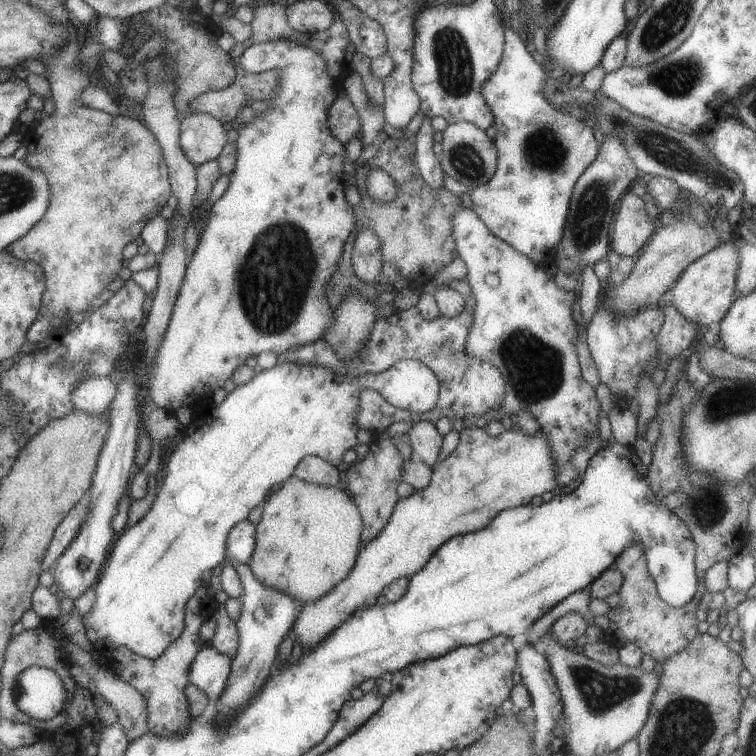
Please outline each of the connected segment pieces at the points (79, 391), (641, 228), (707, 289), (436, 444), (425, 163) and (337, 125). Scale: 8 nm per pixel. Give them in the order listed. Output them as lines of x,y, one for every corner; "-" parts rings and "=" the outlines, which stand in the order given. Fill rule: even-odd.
90,375
77,382
71,392
71,401
76,409
101,415
111,406
116,391
116,384
109,376
=
632,190
621,198
619,209
612,224
612,250
620,256
636,257
654,234
656,219
652,219
644,209
642,197
=
733,232
728,242
722,241
716,248
713,248
710,252
702,255
696,262
693,262
680,275
676,284
671,288
672,301
668,303
674,305
687,319
698,323
703,330
709,327
710,324
718,324
724,318
724,315
728,312
728,309
736,299
735,284
737,272
739,271
739,264
739,248
737,247
737,238
=
418,421
408,429
409,443
412,445
414,456
434,467
443,447
443,437
438,433
435,423
=
424,118
420,130
415,134
415,161
422,178
433,189
444,189
444,175
441,159
434,154
434,128
431,118
=
344,92
338,94
330,105
327,117
330,134
335,136
338,142
346,145
352,136
358,135
361,138
360,114

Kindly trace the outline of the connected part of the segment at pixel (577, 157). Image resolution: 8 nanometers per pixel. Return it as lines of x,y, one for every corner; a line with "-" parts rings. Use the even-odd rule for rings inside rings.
510,27
505,28
505,49
503,50
503,57
501,58
499,67
483,82
481,93
482,98
486,101
488,108
492,111
494,124
496,124
497,135
495,138
495,145
497,148
497,169
494,176
482,186
470,190
473,208
475,209
476,216
483,220
483,223
495,233
500,240
507,241
512,248
518,250
522,254
529,256
535,263
544,264
546,254
552,252
552,248
556,248
557,244
564,236
566,219
568,218
568,211
571,203
571,196
578,178
589,164
592,164
599,153
599,144
594,137
594,129
588,126
586,122
580,120
578,117
572,115
565,115
562,111
558,110
546,97
545,97
545,83
548,79
547,64
537,56
534,56
527,49
527,38
520,36
514,32

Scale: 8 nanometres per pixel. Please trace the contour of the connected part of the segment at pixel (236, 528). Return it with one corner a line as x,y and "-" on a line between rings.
246,519
237,522
231,529
227,538
228,558
241,563
249,564
255,551
257,525

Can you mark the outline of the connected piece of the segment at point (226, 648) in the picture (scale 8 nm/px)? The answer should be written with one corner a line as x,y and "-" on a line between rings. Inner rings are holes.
220,603
216,606
214,615
217,620
217,629
210,645
233,660
239,653
239,632
235,620
230,618
225,605

